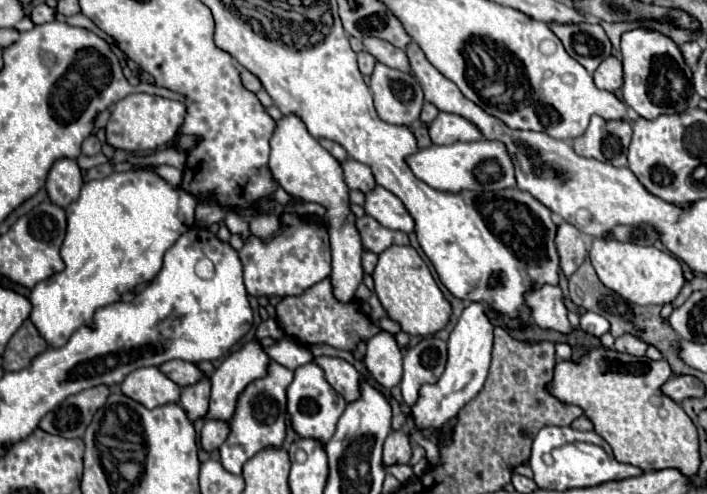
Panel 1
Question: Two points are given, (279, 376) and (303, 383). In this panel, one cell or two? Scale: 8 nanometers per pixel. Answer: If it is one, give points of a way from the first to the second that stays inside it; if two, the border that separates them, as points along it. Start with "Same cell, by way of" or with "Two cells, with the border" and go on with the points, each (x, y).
Two cells, with the border (289, 423), (286, 392), (288, 386), (293, 382), (294, 371)

